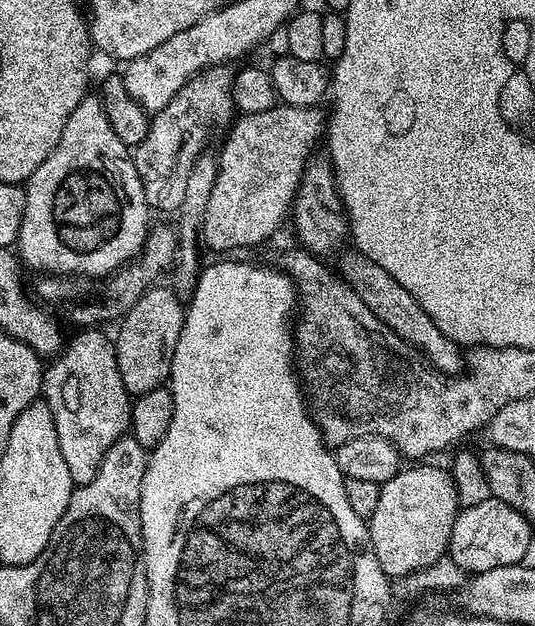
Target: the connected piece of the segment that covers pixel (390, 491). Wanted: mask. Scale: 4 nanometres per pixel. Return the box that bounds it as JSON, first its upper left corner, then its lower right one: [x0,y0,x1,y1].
[369,464,461,580]

